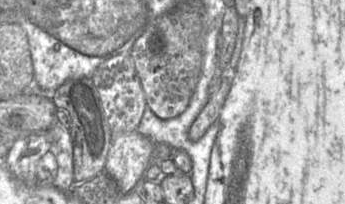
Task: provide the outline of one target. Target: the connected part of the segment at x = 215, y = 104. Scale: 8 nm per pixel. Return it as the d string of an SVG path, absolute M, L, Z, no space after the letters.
M230 75L227 79L224 79L219 90L209 98L207 105L200 112L188 131L190 140L196 141L200 139L208 128L219 119L233 78L234 76Z

